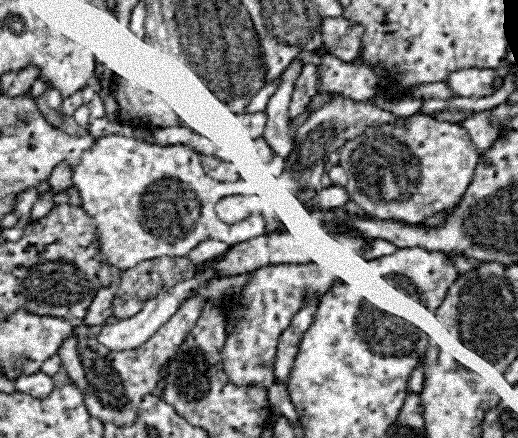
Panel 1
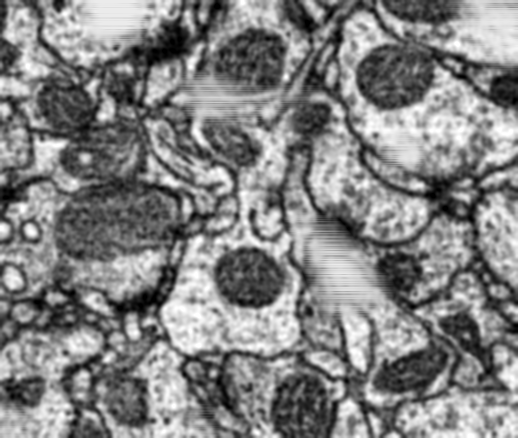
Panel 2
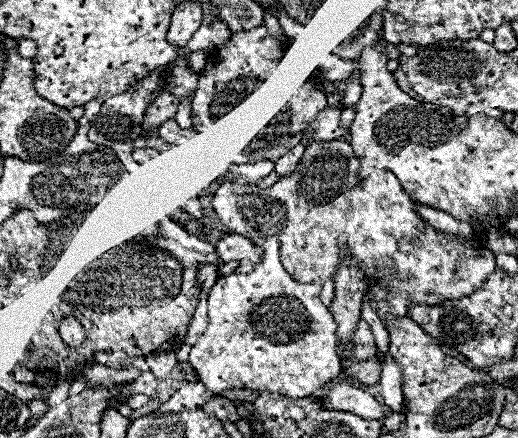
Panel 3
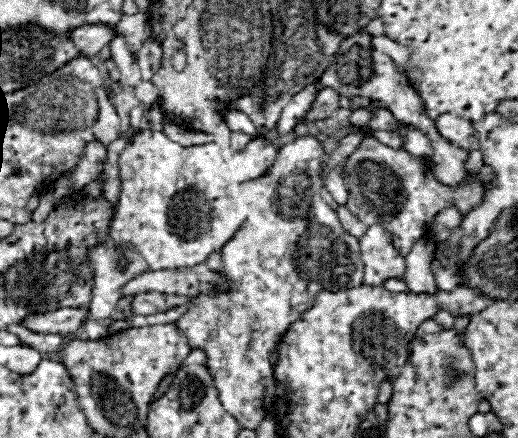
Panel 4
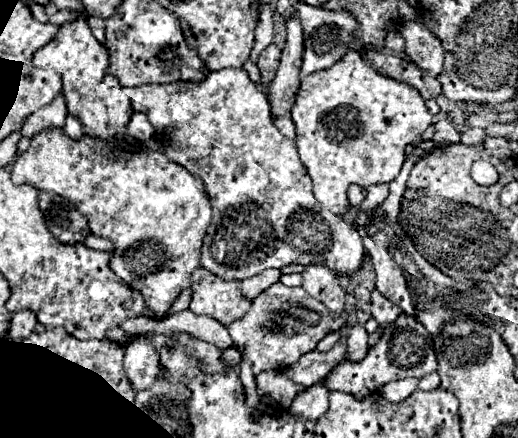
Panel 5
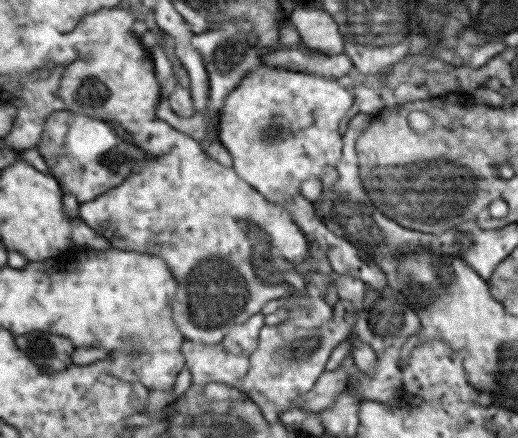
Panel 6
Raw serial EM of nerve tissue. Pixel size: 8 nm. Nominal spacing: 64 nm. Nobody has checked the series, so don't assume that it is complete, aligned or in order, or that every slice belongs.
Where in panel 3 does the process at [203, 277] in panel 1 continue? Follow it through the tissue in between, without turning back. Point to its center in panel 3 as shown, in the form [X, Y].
[390, 381]

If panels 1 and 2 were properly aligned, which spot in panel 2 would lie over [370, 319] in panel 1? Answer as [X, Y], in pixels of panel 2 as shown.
[384, 94]

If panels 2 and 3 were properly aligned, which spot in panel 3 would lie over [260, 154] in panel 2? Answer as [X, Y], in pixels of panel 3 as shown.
[282, 218]

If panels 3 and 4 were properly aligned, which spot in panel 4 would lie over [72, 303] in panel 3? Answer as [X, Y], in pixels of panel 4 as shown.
[204, 2]

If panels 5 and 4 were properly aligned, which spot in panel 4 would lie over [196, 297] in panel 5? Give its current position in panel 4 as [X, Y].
[394, 276]

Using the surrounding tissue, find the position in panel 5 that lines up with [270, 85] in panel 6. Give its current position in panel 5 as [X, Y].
[358, 80]

